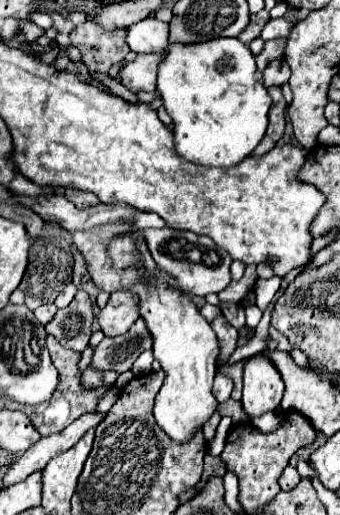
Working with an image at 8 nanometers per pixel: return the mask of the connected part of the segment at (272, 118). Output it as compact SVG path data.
M269 87L269 95L273 97L273 105L269 109L269 127L267 127L267 133L265 133L261 145L257 145L253 155L265 155L267 151L271 151L285 133L285 107L287 107L287 103L281 93L281 87Z

